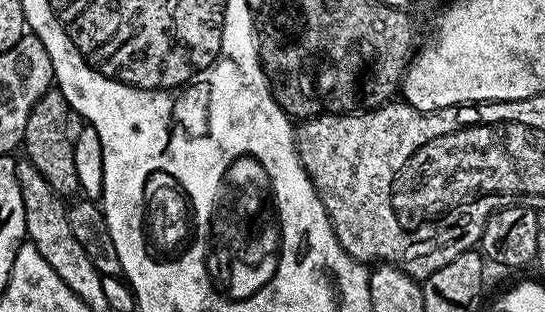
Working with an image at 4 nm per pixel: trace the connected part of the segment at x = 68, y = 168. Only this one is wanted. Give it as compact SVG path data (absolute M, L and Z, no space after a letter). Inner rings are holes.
M58 87L48 89L31 108L29 119L25 123L21 146L22 152L27 152L24 153L26 160L31 161L33 167L37 167L41 175L45 175L45 179L49 179L49 187L53 187L53 191L57 191L64 199L74 198L80 192L77 166L73 164L75 143L72 130L67 127L68 116L69 106L63 92Z

